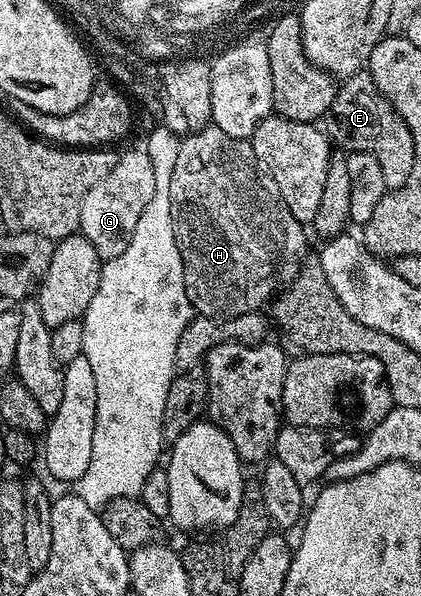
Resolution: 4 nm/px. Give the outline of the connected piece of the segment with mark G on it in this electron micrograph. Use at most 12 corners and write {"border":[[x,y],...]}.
{"border":[[144,147],[89,194],[80,235],[102,261],[127,250],[154,194]]}

